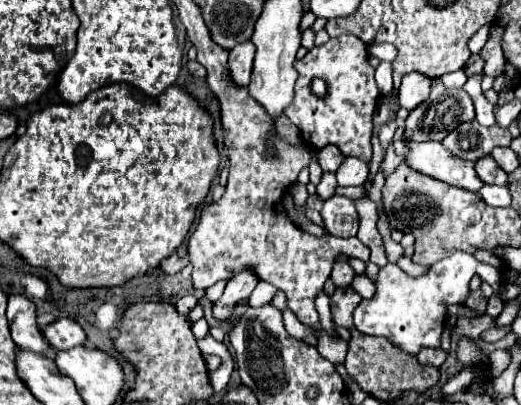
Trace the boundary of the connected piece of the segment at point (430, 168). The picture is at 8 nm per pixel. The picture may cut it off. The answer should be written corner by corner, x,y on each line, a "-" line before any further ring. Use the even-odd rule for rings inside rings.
396,119
398,128
393,141
395,141
395,151
405,155
405,161
429,175
429,177
435,177
439,181
445,181
449,185
455,185
455,187
461,187
461,189
467,189
467,191
479,191
483,187
481,179
477,177
475,169
473,169
473,163
467,161
467,159
459,159
455,155
451,155
449,151
445,151
441,147
441,143
437,141
429,141
429,143
409,143
409,145
403,145
405,121

